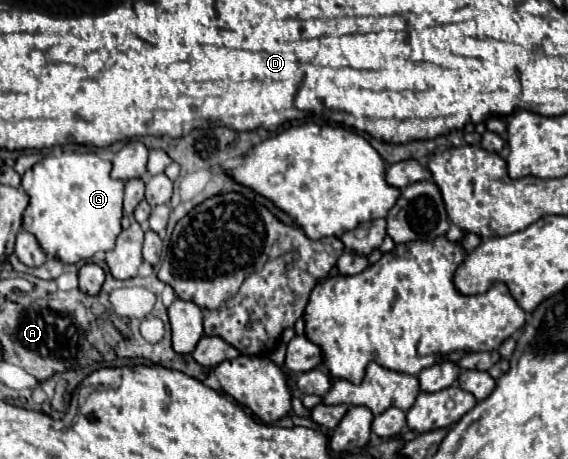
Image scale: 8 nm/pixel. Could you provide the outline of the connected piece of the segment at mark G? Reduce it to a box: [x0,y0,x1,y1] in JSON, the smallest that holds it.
[22,146,124,264]

